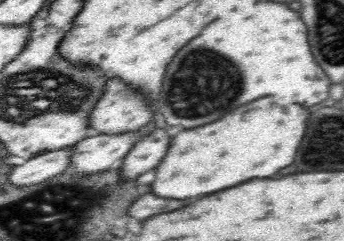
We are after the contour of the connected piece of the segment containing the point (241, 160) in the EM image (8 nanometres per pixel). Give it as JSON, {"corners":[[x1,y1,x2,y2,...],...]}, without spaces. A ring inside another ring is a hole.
{"corners":[[261,98,259,102,251,102,251,106,241,106,233,112,235,114,227,114,217,122,199,126,195,130,185,130,173,138,169,154,157,168,157,180,153,182,155,194,165,198,193,198,199,194,213,194,239,186,251,178,269,178,295,162,297,150,309,129,309,108,291,104,285,98]]}

